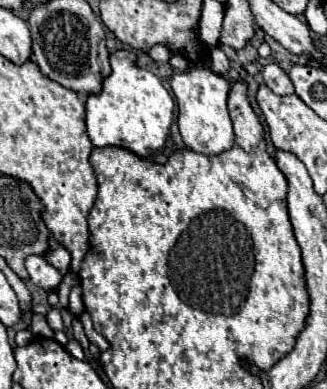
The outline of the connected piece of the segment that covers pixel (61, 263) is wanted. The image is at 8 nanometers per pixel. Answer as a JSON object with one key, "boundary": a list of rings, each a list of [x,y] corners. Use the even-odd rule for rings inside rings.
{"boundary":[[[55,247],[55,249],[47,251],[43,257],[45,257],[51,265],[55,265],[55,267],[61,271],[62,276],[65,276],[65,273],[68,272],[71,256],[63,247]]]}

